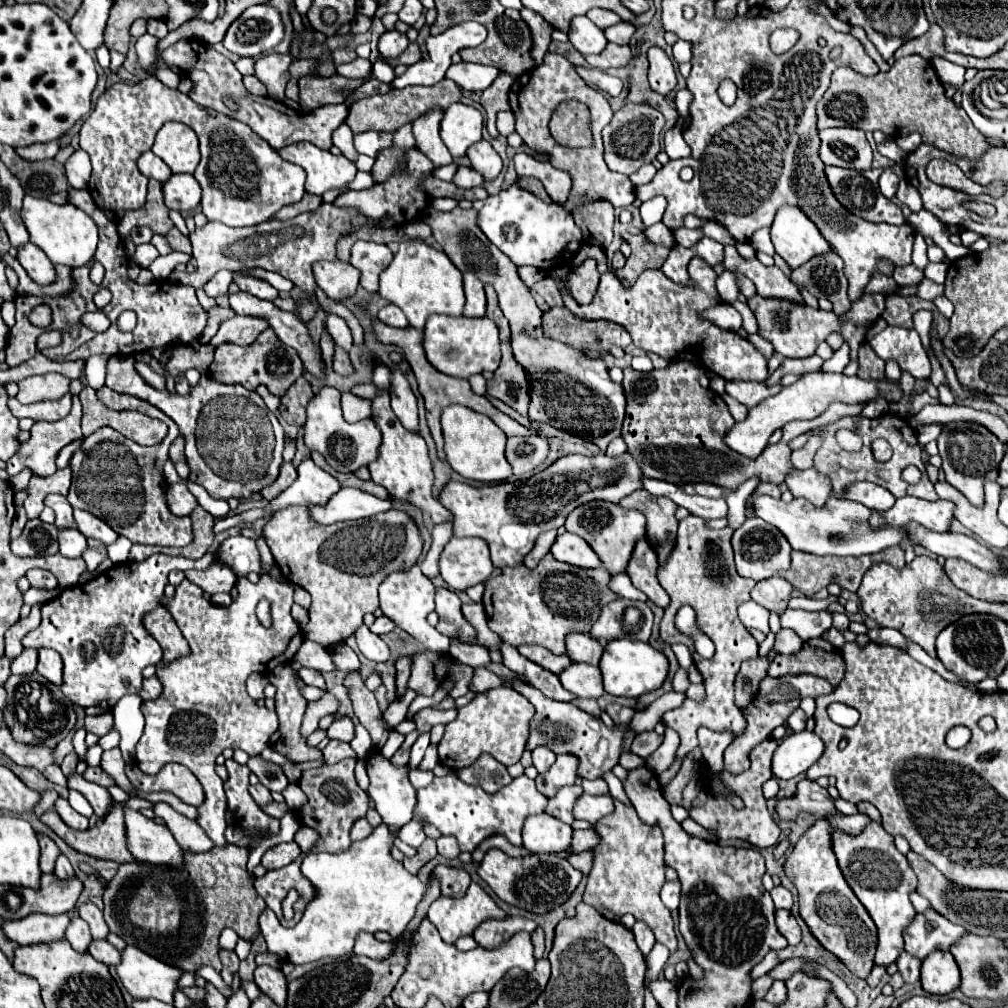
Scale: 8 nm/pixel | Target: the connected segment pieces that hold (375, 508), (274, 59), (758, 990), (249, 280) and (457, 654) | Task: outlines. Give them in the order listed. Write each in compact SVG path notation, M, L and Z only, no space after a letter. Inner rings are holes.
M341 489L325 505L307 505L309 517L319 525L371 517L373 513L383 513L389 509L391 509L389 499L379 499L359 489Z
M265 55L255 61L255 77L267 87L269 97L281 101L285 97L285 85L289 81L289 55Z
M767 974L753 980L751 984L753 998L755 998L755 1000L763 1000L765 993L769 990L769 987L771 987L773 981L774 979Z
M237 275L235 283L239 285L241 291L247 291L247 293L261 297L261 299L273 301L273 299L279 297L279 291L275 287L271 287L267 281L261 281L261 279L255 279L255 277L249 277L249 275Z
M451 643L449 655L465 665L471 667L487 667L491 663L489 651L479 645L465 645L465 643Z

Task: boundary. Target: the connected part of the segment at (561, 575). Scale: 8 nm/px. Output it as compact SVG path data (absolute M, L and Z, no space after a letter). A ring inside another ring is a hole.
M547 553L535 569L527 569L523 563L505 567L485 583L483 605L489 629L513 647L541 645L555 655L563 655L565 637L573 631L589 633L601 609L619 599L617 593L609 589L609 577L603 567L581 569L557 561L551 553Z

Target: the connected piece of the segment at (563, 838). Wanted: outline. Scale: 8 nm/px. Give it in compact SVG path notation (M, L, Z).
M549 813L527 817L523 825L523 847L531 853L569 855L573 827L549 817Z

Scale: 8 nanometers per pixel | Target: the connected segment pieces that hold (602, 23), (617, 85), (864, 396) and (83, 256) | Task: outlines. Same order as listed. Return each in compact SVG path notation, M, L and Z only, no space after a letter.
M591 9L591 11L587 13L587 17L589 17L599 29L607 29L607 27L611 27L611 25L615 25L615 23L621 21L619 15L615 15L613 11L607 11L607 9Z
M575 67L577 75L583 77L583 81L595 85L597 89L617 97L621 93L621 87L623 87L623 81L613 77L613 75L607 75L605 71L599 71L599 69L593 69L593 67Z
M817 371L817 373L805 373L801 375L801 379L789 387L783 387L777 395L761 401L759 405L755 405L753 409L749 409L749 415L745 421L735 423L733 429L725 435L725 443L745 455L745 457L757 457L769 443L769 437L775 429L781 429L785 423L793 421L793 419L813 419L817 415L821 415L823 411L827 411L827 407L833 401L841 401L847 405L865 405L869 401L875 401L881 397L879 393L879 385L887 383L891 387L895 387L897 391L901 391L901 385L891 383L887 377L883 379L861 379L857 375L845 375L845 373L825 373L825 371Z
M25 195L21 219L31 235L31 243L41 247L53 265L81 267L81 265L87 265L93 261L93 255L97 251L97 225L91 221L89 215L85 215L75 205L71 205L71 203L55 205L47 199L37 199L37 197Z

